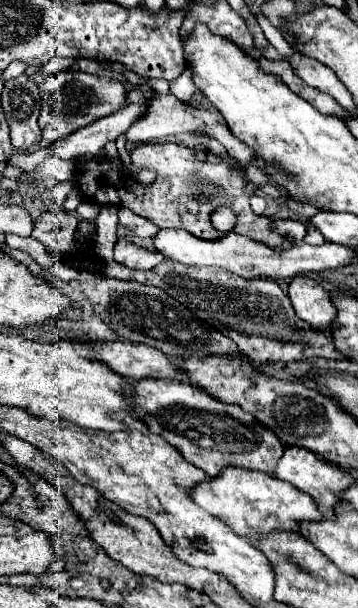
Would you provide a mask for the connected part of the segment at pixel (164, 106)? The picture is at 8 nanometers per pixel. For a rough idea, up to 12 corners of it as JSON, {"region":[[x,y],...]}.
{"region":[[172,93],[152,95],[124,133],[142,145],[184,131],[214,135],[246,165],[254,155],[218,111],[194,109]]}

